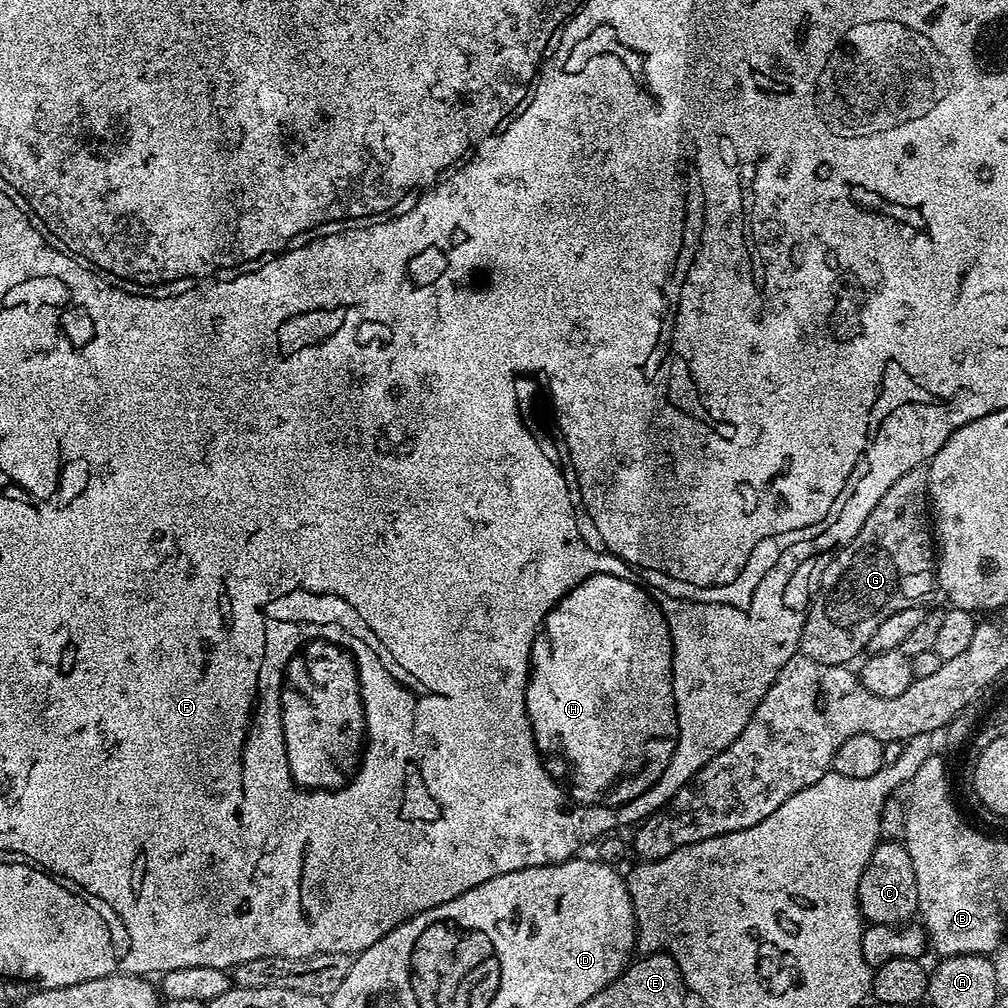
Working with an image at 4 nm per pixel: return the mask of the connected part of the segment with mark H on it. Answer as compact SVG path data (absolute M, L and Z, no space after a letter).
M584 576L572 586L552 608L552 616L546 620L532 643L532 658L528 689L524 691L524 701L528 711L528 721L536 739L545 768L553 780L565 789L578 804L604 804L608 808L617 808L620 804L646 794L666 770L670 758L676 749L678 738L678 714L676 713L676 682L674 679L674 637L668 627L671 625L670 610L657 597L653 587L643 586L632 581L632 576Z

